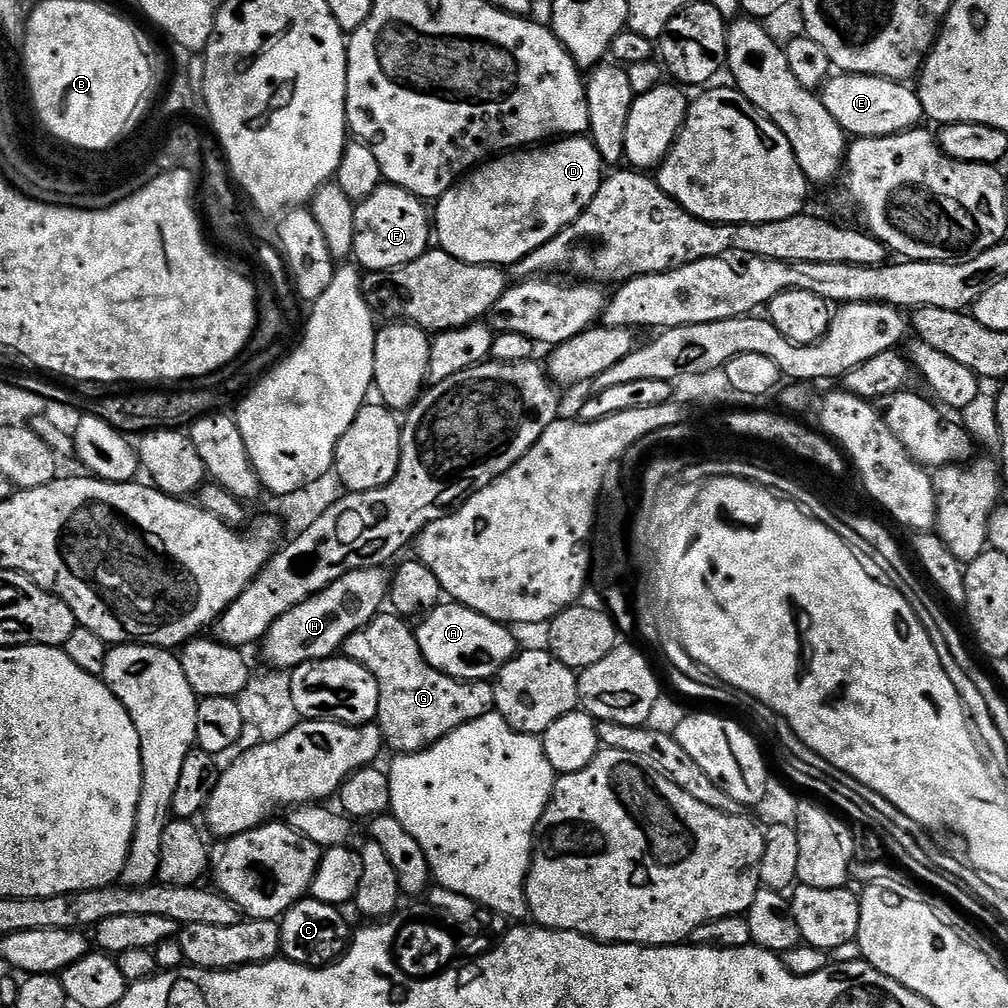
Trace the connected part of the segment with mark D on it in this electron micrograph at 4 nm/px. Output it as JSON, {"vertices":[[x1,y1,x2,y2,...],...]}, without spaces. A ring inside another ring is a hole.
{"vertices":[[577,137,562,138,545,146,518,150,485,161,437,201,436,212,434,208,434,234,437,243,440,242,445,255,470,265,506,268,531,254,520,264,521,277,524,278,546,274,549,273,546,271,556,268,566,268,568,253,580,240,573,223,603,189,606,178,604,171,606,166,595,143]]}

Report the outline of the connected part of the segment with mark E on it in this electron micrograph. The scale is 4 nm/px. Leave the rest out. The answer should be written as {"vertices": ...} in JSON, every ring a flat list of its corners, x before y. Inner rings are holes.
{"vertices":[[836,74,825,82,822,99,826,110,834,114,834,122,838,122,838,126,842,126,849,137,897,136,909,132,925,119,919,91,915,87,908,87,912,86,881,76]]}

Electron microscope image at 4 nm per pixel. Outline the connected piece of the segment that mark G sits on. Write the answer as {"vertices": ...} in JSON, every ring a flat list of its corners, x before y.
{"vertices":[[379,614,373,618,373,620,366,626,362,626,360,630,356,633,350,634,348,638,346,638,342,652,343,655,347,656,349,660,353,660,354,662,358,662,362,666,366,666,366,670,370,670,370,674,374,674,374,678,378,682,378,690,380,691,380,709,378,710,378,714,376,715,376,720,380,726,380,733,384,735,384,743,387,745,389,749,393,748,393,753,403,754,405,752,421,752,424,748,429,748,431,744,434,742,438,742,442,737,446,734,450,734,454,730,458,730,458,726,462,726,466,722,470,722,471,720,477,720,478,718,482,718,486,714,490,714,493,712,496,706,496,699,494,698,494,687,487,680,456,680,453,676,447,676,446,674,442,674,438,670,434,670,434,666,430,666,426,662,426,658,422,654,422,650,418,646,418,642,416,641,415,631,410,627,408,628,409,621,407,619,401,618,395,614]]}

